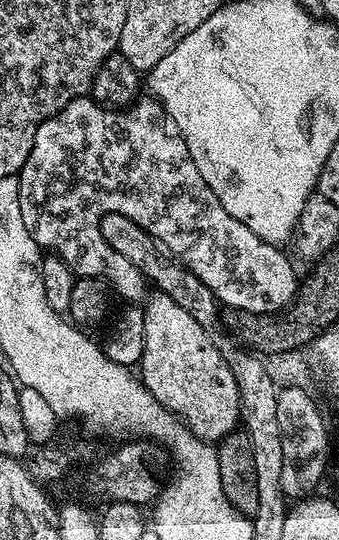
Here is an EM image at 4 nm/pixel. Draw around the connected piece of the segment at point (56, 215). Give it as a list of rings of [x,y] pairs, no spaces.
[[[79,96],[73,102],[65,105],[57,114],[53,114],[48,120],[37,126],[37,134],[33,138],[29,158],[18,174],[21,218],[25,218],[25,226],[29,226],[31,237],[36,240],[40,249],[50,250],[54,255],[59,256],[73,272],[76,268],[83,268],[84,274],[87,272],[87,224],[99,224],[99,220],[107,212],[116,212],[124,215],[125,218],[132,219],[137,226],[143,227],[176,261],[183,264],[212,291],[220,305],[227,308],[236,308],[242,312],[254,310],[264,314],[286,309],[291,301],[295,299],[295,294],[299,291],[301,283],[300,277],[298,275],[295,277],[295,268],[291,265],[290,258],[282,252],[282,247],[257,238],[257,234],[253,234],[253,230],[249,230],[249,226],[245,226],[245,222],[237,222],[237,218],[233,218],[233,214],[229,214],[229,210],[225,210],[225,206],[221,206],[217,194],[213,194],[213,190],[209,190],[205,178],[201,178],[201,170],[197,170],[185,142],[178,134],[171,133],[170,136],[167,133],[168,125],[165,123],[163,105],[154,98],[143,99],[136,99],[125,108],[113,108],[98,104],[97,101],[87,96]]]

